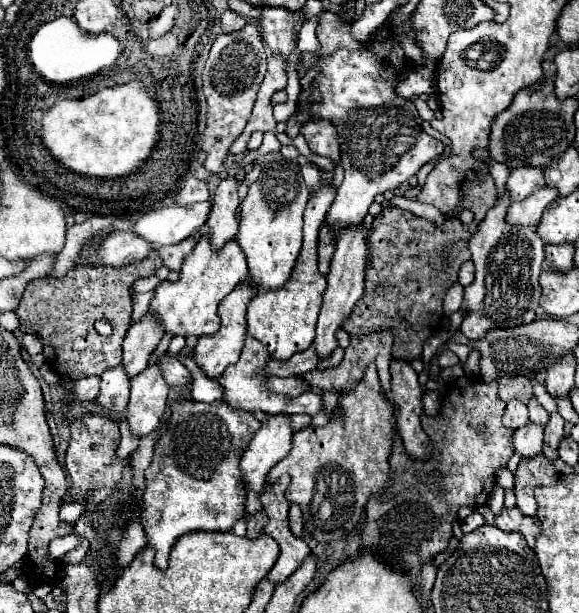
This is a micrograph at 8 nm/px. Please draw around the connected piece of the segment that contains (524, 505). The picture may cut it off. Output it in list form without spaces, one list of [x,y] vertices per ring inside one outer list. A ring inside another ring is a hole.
[[[538,454],[534,458],[522,458],[514,472],[514,492],[518,498],[518,508],[526,516],[536,514],[536,498],[534,490],[538,486],[552,486],[558,480],[558,470],[544,456]]]

